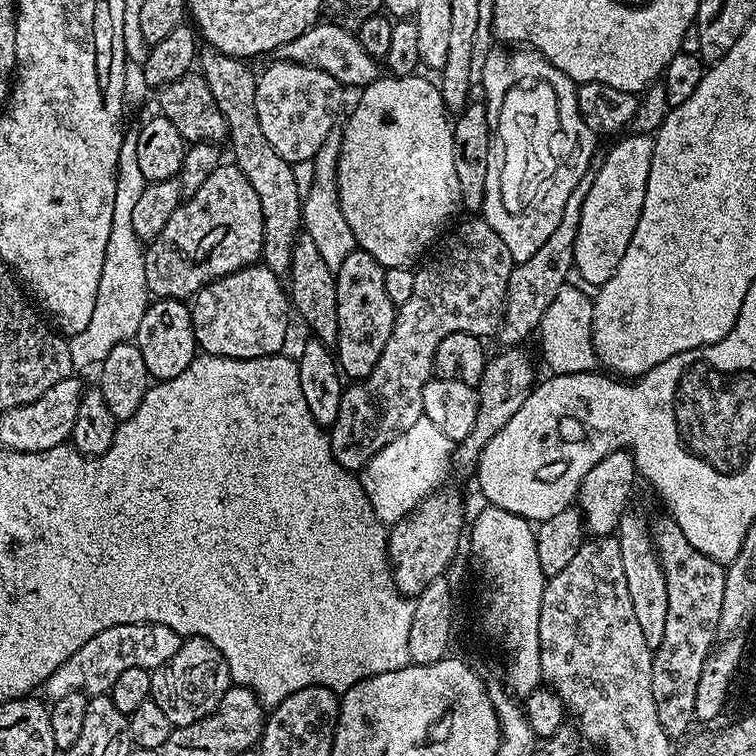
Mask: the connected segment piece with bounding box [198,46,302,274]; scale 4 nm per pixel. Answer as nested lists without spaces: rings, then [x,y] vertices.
[[[204,46],[198,52],[199,75],[204,77],[206,86],[210,86],[210,94],[214,94],[214,102],[218,102],[222,118],[226,118],[226,144],[232,147],[231,163],[246,174],[246,182],[254,186],[254,194],[258,194],[258,202],[262,202],[262,263],[270,271],[284,274],[291,266],[291,252],[302,228],[302,184],[296,181],[297,169],[274,151],[274,146],[266,142],[266,134],[262,134],[262,126],[258,126],[258,76],[244,64],[247,63],[243,59],[227,56],[217,48]]]

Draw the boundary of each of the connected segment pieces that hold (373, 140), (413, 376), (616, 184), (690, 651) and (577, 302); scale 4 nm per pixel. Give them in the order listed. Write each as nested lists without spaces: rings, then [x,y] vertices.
[[[388,74],[375,80],[359,93],[360,101],[357,102],[356,109],[349,114],[348,121],[343,121],[342,124],[344,137],[336,163],[340,209],[346,218],[346,226],[350,226],[354,234],[358,248],[372,255],[384,269],[394,266],[412,268],[449,227],[448,219],[462,208],[458,173],[454,170],[450,112],[439,87],[420,75]]]
[[[483,218],[468,219],[472,220],[462,221],[456,229],[453,227],[439,241],[440,249],[438,244],[435,251],[415,269],[410,302],[399,305],[394,330],[390,330],[390,338],[378,362],[374,362],[374,370],[370,370],[366,379],[349,383],[344,389],[342,402],[338,406],[338,418],[334,418],[330,425],[330,439],[338,466],[348,472],[359,473],[367,466],[368,460],[374,458],[378,450],[382,450],[382,446],[394,442],[398,434],[406,434],[406,430],[410,430],[410,426],[414,426],[414,422],[423,416],[422,386],[426,386],[426,382],[434,375],[434,354],[442,338],[452,332],[468,332],[472,336],[489,338],[495,337],[500,331],[500,323],[504,320],[504,299],[514,261],[506,242],[498,238],[498,234]]]
[[[624,134],[617,140],[620,141],[598,164],[590,194],[586,194],[586,202],[582,202],[582,216],[578,222],[578,238],[574,242],[572,262],[575,271],[580,271],[585,285],[605,284],[616,273],[618,262],[622,262],[626,254],[626,246],[630,246],[634,238],[634,226],[638,226],[638,218],[646,202],[653,137],[648,134]]]
[[[663,515],[654,520],[651,529],[660,565],[666,574],[666,635],[662,646],[652,654],[650,686],[654,686],[654,706],[658,709],[662,730],[670,737],[684,738],[693,731],[696,720],[694,698],[698,698],[702,666],[706,666],[706,658],[720,636],[726,568],[721,561],[690,546],[686,534],[682,534],[682,526],[671,515]]]
[[[563,284],[558,290],[557,297],[550,302],[538,329],[538,337],[540,336],[542,342],[542,356],[550,368],[548,370],[555,376],[590,372],[598,364],[592,338],[594,302],[591,295],[588,296],[584,292],[586,290],[583,287],[580,289],[574,284]]]

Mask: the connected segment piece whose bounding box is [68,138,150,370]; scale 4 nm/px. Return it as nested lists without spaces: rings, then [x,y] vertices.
[[[125,138],[118,154],[114,219],[110,221],[110,242],[106,242],[106,258],[102,262],[102,275],[99,278],[94,312],[86,324],[86,329],[69,337],[68,340],[73,369],[98,366],[114,346],[133,339],[150,303],[144,261],[145,245],[138,238],[138,234],[134,234],[134,226],[130,222],[130,214],[139,196],[142,195],[145,183],[142,169],[138,166],[135,139]]]

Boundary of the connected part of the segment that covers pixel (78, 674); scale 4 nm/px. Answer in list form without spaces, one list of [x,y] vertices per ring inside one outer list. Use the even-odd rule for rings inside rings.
[[[123,624],[122,626],[110,626],[103,628],[86,646],[79,648],[74,655],[66,658],[54,674],[44,681],[42,692],[49,701],[55,702],[66,698],[71,692],[82,692],[89,697],[103,696],[111,693],[114,682],[125,670],[135,668],[154,669],[170,662],[174,654],[178,654],[182,643],[182,637],[170,626],[161,624]]]

